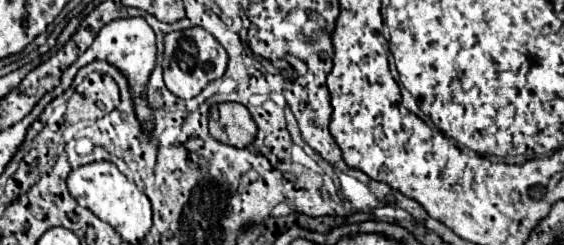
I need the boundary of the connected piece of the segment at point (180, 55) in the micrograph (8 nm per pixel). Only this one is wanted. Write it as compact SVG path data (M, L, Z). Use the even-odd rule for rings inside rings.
M191 26L187 30L169 32L165 36L165 54L163 54L163 76L167 88L179 96L179 98L193 98L197 96L209 82L221 78L227 70L229 56L225 48L215 40L213 34L209 34L201 26Z

